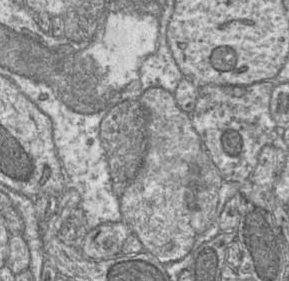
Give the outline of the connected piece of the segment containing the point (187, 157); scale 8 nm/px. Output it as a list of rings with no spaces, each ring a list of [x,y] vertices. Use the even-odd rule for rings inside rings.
[[[150,87],[140,97],[147,116],[147,150],[132,182],[120,197],[120,212],[133,234],[141,241],[144,251],[166,265],[183,259],[192,249],[197,233],[191,226],[193,212],[193,184],[197,176],[197,156],[203,142],[194,129],[191,115],[176,103],[174,94],[162,87]]]

